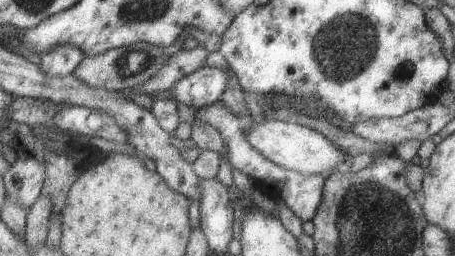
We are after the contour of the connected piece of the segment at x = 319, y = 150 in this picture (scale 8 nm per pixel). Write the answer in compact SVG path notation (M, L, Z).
M267 117L264 123L260 125L254 123L251 130L244 129L244 132L251 146L266 159L284 169L298 171L302 175L320 174L326 179L334 170L345 166L348 156L345 150L337 148L323 133L297 123L285 123Z

